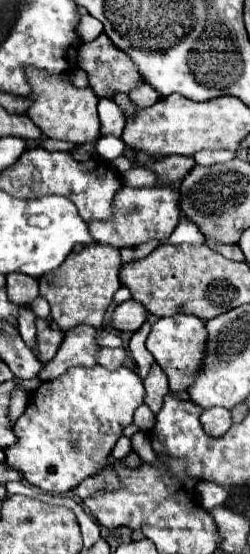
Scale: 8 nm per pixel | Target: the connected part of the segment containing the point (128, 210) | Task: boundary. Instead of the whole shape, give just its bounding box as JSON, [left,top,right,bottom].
[90,187,180,247]

